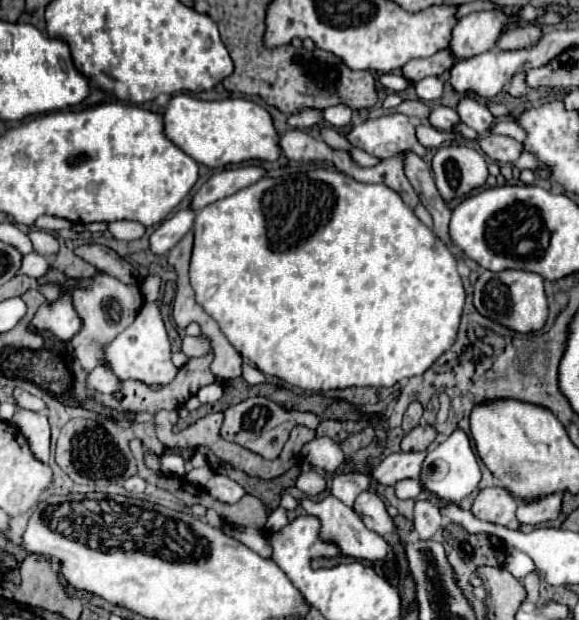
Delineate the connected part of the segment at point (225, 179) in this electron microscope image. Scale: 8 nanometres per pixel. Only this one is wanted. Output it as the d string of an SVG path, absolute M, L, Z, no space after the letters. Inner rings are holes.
M247 165L247 167L239 167L239 169L225 169L221 173L215 173L193 195L189 207L193 211L199 211L199 209L203 209L205 205L209 205L213 201L229 197L229 195L237 193L243 187L249 187L251 183L259 181L261 177L265 177L265 169L255 167L255 165Z

